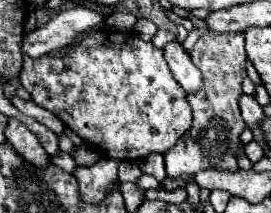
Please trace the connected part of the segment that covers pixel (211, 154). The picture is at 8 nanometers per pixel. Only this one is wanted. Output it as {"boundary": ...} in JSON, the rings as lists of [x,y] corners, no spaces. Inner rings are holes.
{"boundary":[[[208,31],[204,33],[190,53],[192,63],[202,71],[204,75],[204,87],[202,91],[196,91],[196,95],[188,95],[188,103],[192,107],[192,127],[182,135],[182,139],[164,153],[166,161],[166,175],[170,179],[178,177],[194,177],[198,171],[204,169],[218,169],[218,171],[238,171],[238,157],[244,153],[244,143],[240,141],[240,133],[246,129],[246,123],[240,115],[238,99],[242,95],[242,81],[246,79],[246,51],[244,35],[242,33],[216,33]]]}

